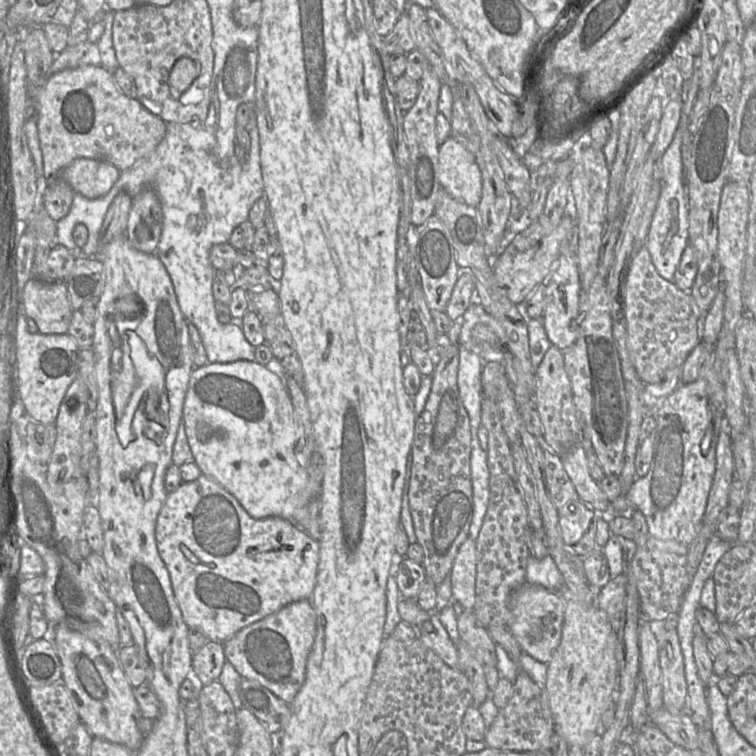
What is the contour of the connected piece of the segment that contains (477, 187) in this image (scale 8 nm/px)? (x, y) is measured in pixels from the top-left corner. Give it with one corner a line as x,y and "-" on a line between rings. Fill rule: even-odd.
453,137
439,147
438,178
443,188
453,198
472,207
477,207
482,197
482,174
475,156

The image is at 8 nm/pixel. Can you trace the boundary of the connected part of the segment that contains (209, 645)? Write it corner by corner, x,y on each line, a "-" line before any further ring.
209,640
193,654
192,669
205,686
218,680
225,661
223,643

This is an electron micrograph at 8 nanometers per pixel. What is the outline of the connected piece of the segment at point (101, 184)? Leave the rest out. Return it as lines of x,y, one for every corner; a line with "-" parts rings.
77,158
63,168
55,178
62,178
74,193
96,199
107,194
120,177
113,164
90,158

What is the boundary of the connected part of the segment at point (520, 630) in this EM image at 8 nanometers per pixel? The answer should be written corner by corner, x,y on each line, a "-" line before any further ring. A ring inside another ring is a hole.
524,583
510,596
511,623
509,630
517,641
522,653
527,653
535,660
548,663
560,640
564,621
565,600
557,591

